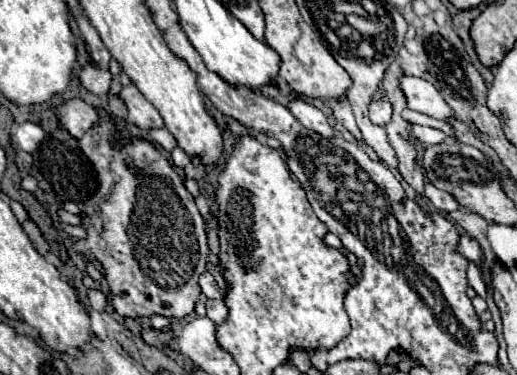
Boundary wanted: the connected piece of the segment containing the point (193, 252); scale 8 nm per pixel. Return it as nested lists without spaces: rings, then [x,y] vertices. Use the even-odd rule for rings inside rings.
[[[103,113],[99,125],[89,129],[85,137],[79,141],[81,151],[93,163],[95,173],[99,177],[97,195],[89,199],[89,203],[97,203],[97,207],[87,209],[85,229],[87,239],[79,239],[75,249],[93,259],[105,273],[109,295],[113,297],[113,307],[123,317],[149,317],[153,313],[161,313],[171,319],[181,319],[193,313],[197,299],[201,297],[199,277],[207,265],[207,235],[203,219],[195,207],[193,195],[185,189],[181,177],[169,165],[169,161],[161,155],[161,151],[145,141],[137,139],[129,143],[125,149],[115,151],[109,145],[109,133],[117,127]]]

